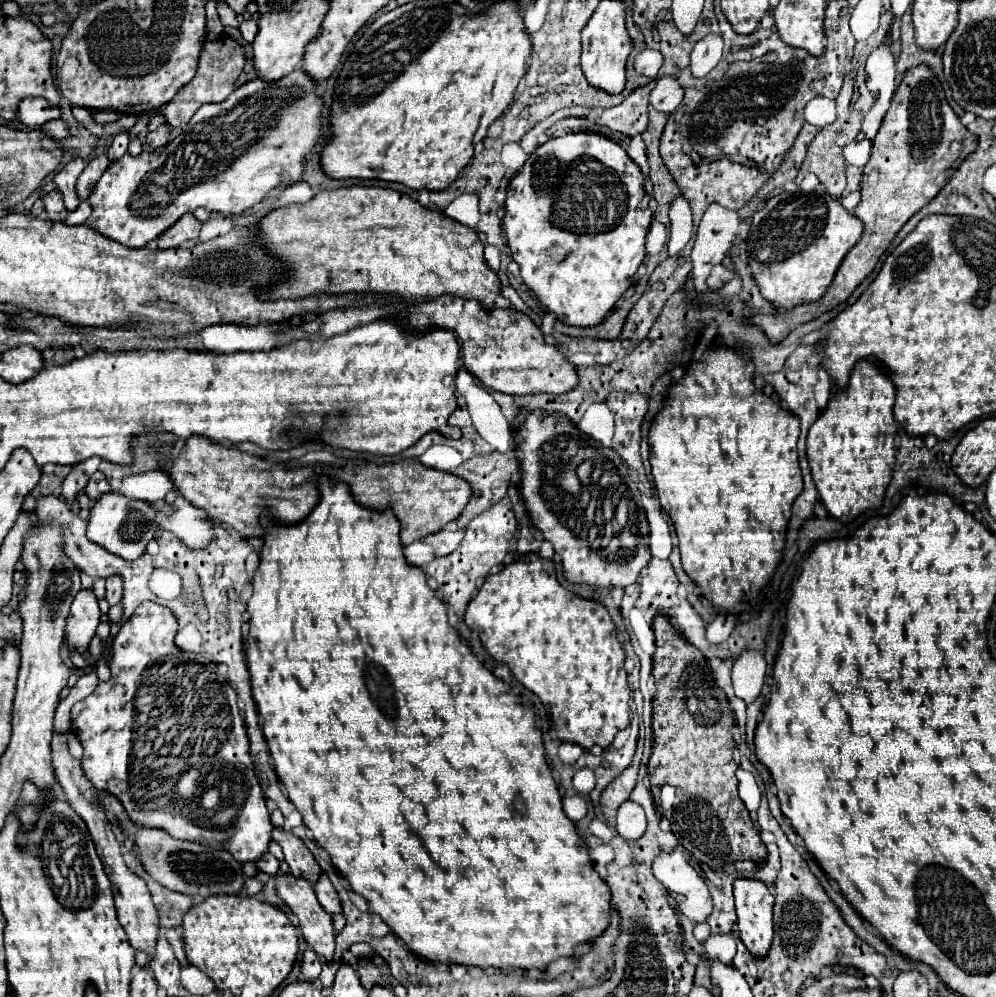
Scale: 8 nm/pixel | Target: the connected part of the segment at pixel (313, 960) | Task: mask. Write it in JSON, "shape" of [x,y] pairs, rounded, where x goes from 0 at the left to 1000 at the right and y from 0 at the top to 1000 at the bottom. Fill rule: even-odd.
{"shape":[[[308,952],[302,962],[302,982],[316,984],[320,980],[320,976],[322,976],[322,964],[312,952]]]}

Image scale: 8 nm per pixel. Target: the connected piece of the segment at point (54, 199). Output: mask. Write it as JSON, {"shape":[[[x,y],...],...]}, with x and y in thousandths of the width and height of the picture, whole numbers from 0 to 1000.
{"shape":[[[59,192],[47,194],[47,196],[43,198],[43,202],[45,202],[47,218],[49,218],[51,222],[61,222],[61,224],[65,224],[65,220],[67,220],[67,210],[65,210],[65,206],[63,206],[63,198],[59,196]]]}

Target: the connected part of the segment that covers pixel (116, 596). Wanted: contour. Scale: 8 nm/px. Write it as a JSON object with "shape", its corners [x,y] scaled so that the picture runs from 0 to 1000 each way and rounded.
{"shape":[[[109,579],[107,581],[107,595],[105,601],[109,607],[117,607],[121,603],[123,597],[123,583],[119,583],[119,579]]]}

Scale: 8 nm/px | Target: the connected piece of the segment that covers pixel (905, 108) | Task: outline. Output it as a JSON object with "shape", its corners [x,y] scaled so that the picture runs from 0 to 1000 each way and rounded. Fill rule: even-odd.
{"shape":[[[923,65],[913,69],[895,99],[895,107],[889,113],[883,133],[877,139],[874,157],[868,165],[864,180],[864,202],[858,210],[858,216],[866,222],[866,238],[862,244],[850,254],[846,266],[842,268],[834,290],[830,290],[828,298],[818,304],[802,306],[792,312],[780,312],[778,316],[756,316],[752,320],[754,326],[760,326],[770,340],[778,346],[784,344],[792,332],[800,326],[810,324],[816,318],[822,318],[836,308],[844,306],[854,298],[854,294],[862,288],[862,284],[879,270],[881,262],[895,246],[897,238],[903,230],[925,210],[929,208],[953,182],[959,172],[981,147],[981,135],[971,131],[959,111],[949,101],[949,93],[941,77],[931,69],[931,65]],[[961,141],[967,145],[965,151],[957,153],[955,143]]]}

